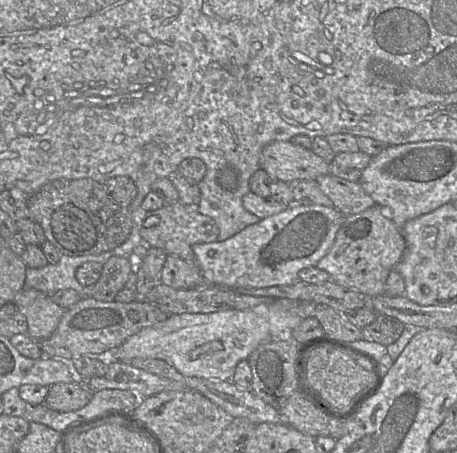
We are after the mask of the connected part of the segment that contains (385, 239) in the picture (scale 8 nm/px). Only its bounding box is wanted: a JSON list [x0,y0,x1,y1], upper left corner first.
[316,205,406,296]

